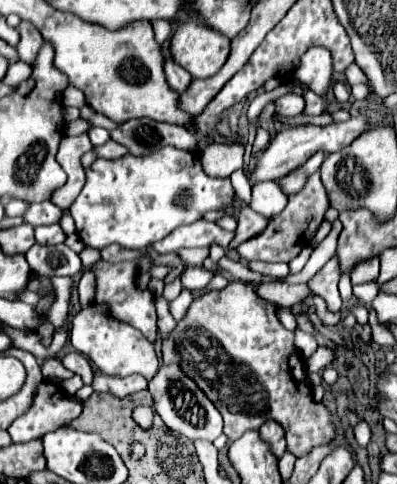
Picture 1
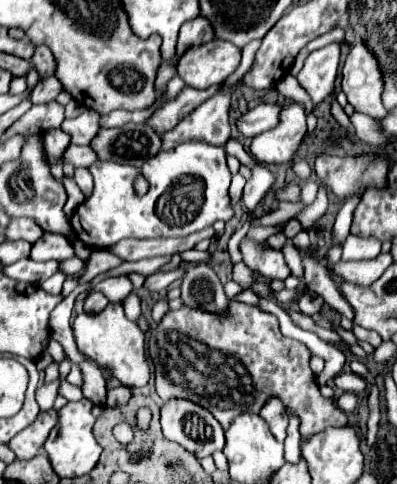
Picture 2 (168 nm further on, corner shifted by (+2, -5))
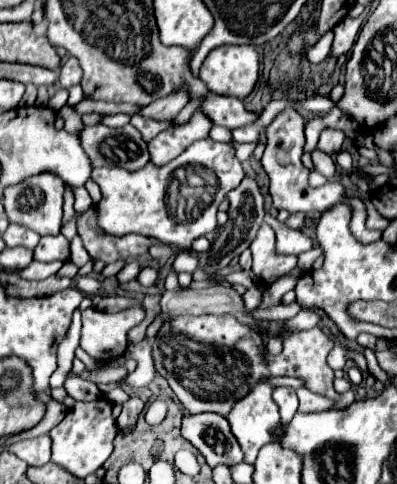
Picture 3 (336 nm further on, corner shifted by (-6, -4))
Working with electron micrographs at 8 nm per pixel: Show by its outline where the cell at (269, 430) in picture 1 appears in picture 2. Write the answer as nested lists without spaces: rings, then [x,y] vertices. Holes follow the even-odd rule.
[[[268,398],[266,404],[260,410],[260,416],[270,424],[270,430],[274,434],[276,440],[284,440],[286,438],[286,426],[288,426],[288,414],[286,414],[286,406],[282,404],[280,398]]]

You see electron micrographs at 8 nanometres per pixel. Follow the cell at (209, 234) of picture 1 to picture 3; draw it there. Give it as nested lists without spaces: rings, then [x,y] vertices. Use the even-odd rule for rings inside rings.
[[[90,207],[86,213],[78,215],[78,235],[84,241],[86,251],[90,253],[92,259],[100,259],[104,263],[114,263],[118,259],[128,259],[128,257],[138,257],[148,253],[152,245],[158,245],[156,239],[148,239],[144,235],[124,235],[124,237],[112,237],[106,235],[98,223],[96,223],[96,213],[94,207]]]

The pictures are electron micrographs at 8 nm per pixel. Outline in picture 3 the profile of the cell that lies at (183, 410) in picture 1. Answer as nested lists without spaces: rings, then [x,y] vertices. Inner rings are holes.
[[[184,415],[180,431],[182,437],[188,439],[206,457],[210,467],[216,467],[220,463],[236,465],[244,459],[244,453],[230,431],[226,417],[222,415]]]

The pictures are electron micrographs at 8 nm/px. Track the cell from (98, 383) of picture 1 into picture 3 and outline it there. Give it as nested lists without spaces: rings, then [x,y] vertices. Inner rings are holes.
[[[128,397],[128,401],[122,403],[122,413],[120,413],[118,421],[116,421],[118,427],[126,429],[126,427],[136,425],[138,415],[142,413],[142,409],[144,409],[144,401],[142,401],[142,399],[138,399],[138,397]]]

